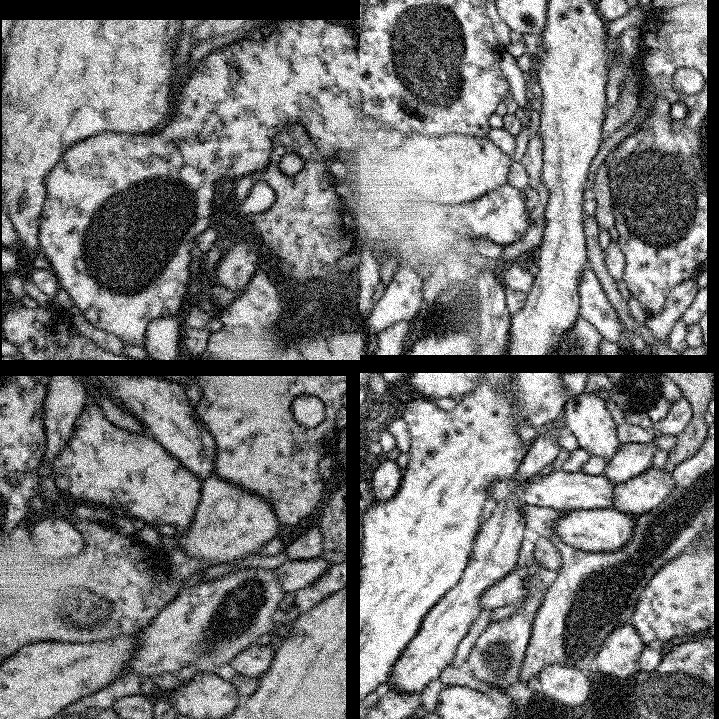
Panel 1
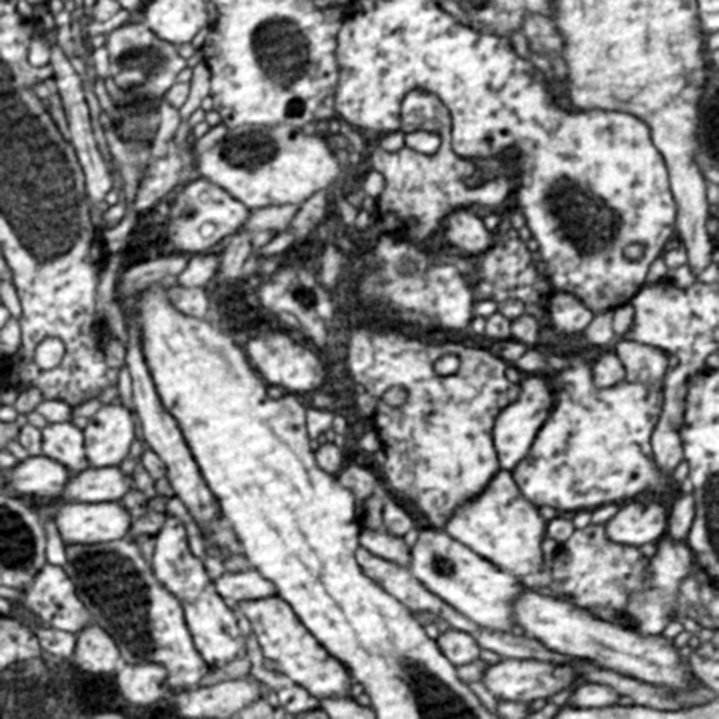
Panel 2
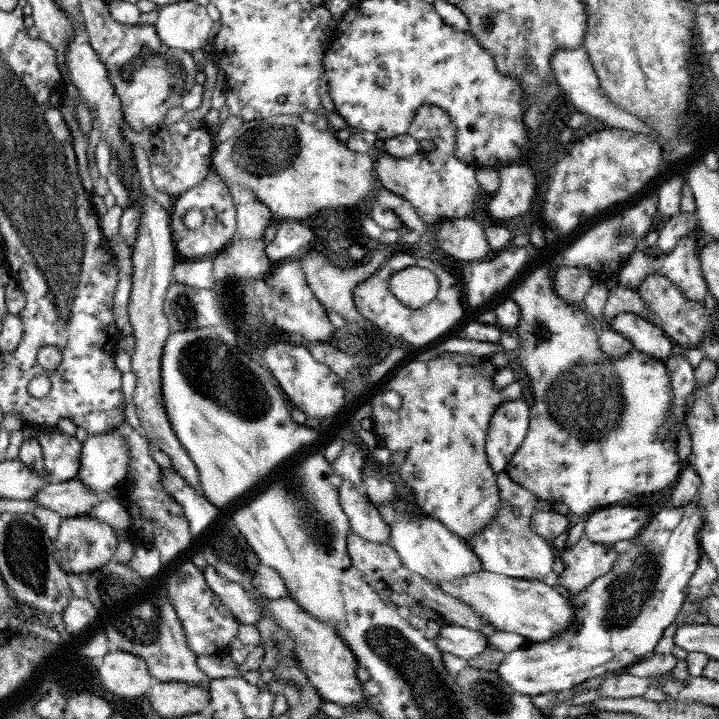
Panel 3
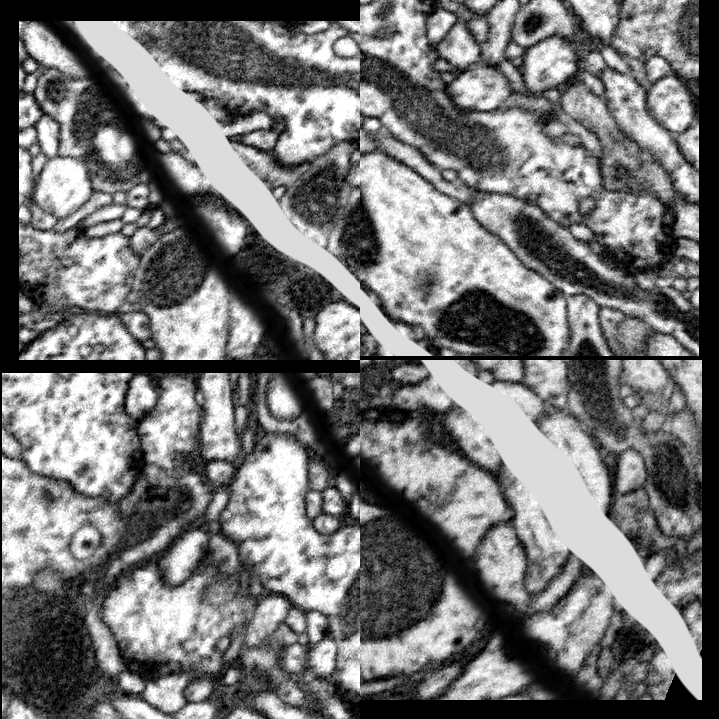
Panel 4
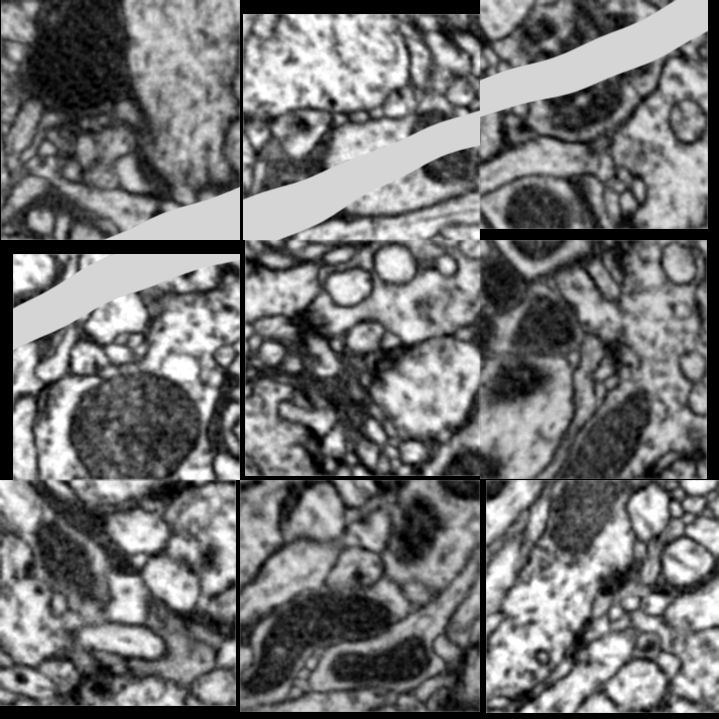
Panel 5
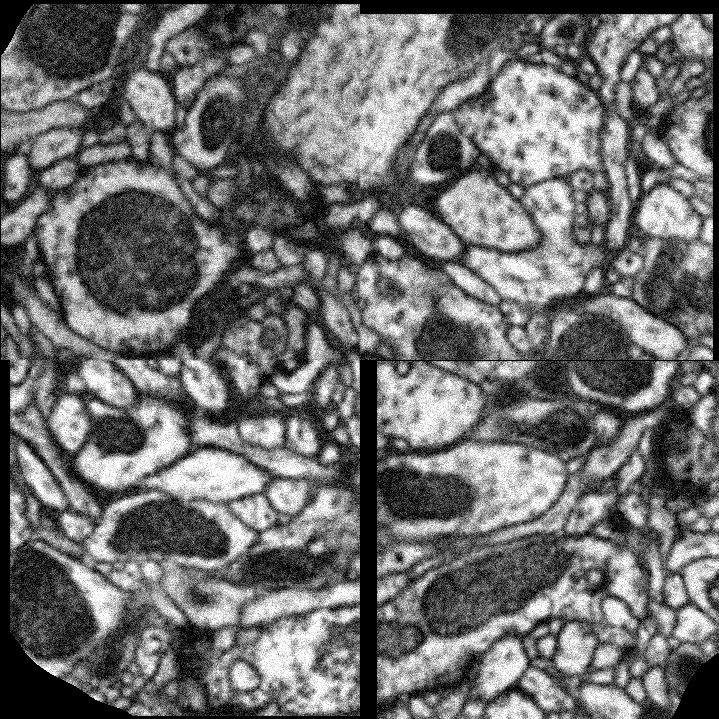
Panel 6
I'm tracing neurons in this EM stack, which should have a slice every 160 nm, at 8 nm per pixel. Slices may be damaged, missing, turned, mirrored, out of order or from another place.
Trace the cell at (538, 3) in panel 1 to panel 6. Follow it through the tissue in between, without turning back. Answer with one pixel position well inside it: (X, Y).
(662, 212)

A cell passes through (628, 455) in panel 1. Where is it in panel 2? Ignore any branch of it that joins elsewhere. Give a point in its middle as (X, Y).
(65, 443)

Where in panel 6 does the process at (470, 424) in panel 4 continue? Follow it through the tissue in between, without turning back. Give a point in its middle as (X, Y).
(269, 433)

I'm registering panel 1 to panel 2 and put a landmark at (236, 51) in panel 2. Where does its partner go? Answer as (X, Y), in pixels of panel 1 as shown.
(469, 46)

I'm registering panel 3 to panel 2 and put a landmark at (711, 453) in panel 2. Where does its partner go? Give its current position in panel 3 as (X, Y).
(706, 447)

